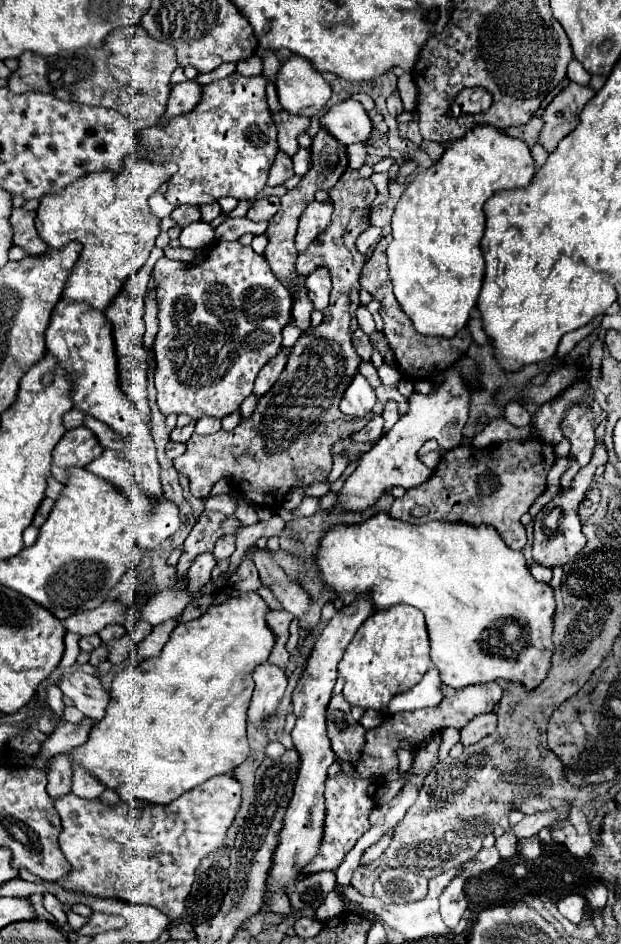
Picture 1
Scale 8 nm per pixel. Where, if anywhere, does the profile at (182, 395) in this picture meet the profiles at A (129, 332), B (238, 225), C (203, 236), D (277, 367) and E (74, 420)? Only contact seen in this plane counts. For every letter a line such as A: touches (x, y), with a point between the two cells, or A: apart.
A: touches (152, 271)
B: touches (227, 240)
C: touches (210, 244)
D: touches (263, 367)
E: apart

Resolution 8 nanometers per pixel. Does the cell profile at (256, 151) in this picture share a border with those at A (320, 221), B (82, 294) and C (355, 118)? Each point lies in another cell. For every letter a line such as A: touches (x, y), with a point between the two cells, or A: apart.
A: apart
B: touches (160, 161)
C: apart

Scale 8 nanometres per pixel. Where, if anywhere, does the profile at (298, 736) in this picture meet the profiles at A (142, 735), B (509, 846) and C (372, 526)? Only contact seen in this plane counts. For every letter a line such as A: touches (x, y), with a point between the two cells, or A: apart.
A: apart
B: apart
C: touches (368, 599)

